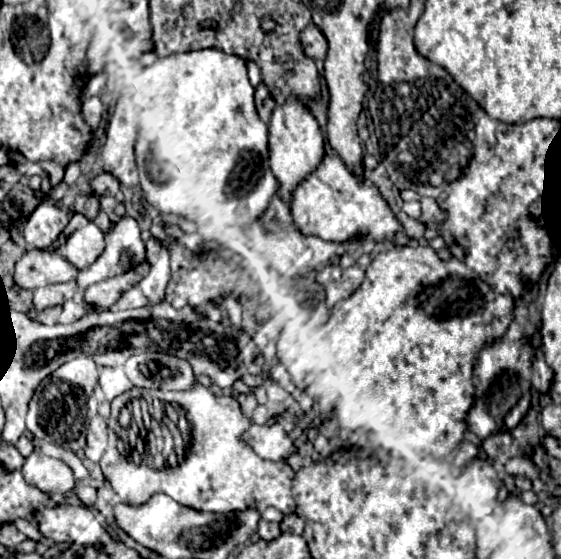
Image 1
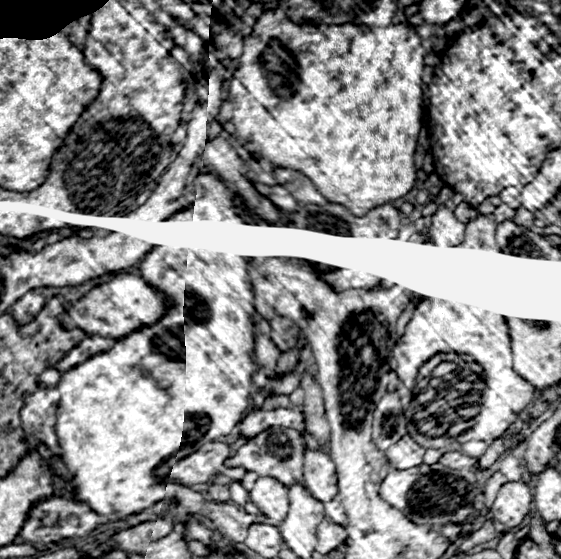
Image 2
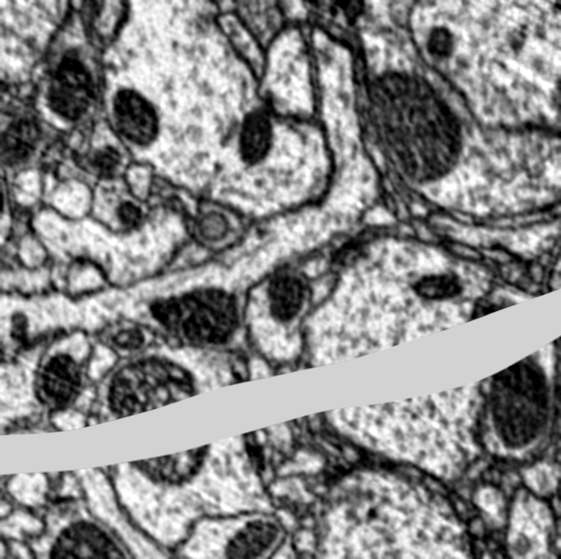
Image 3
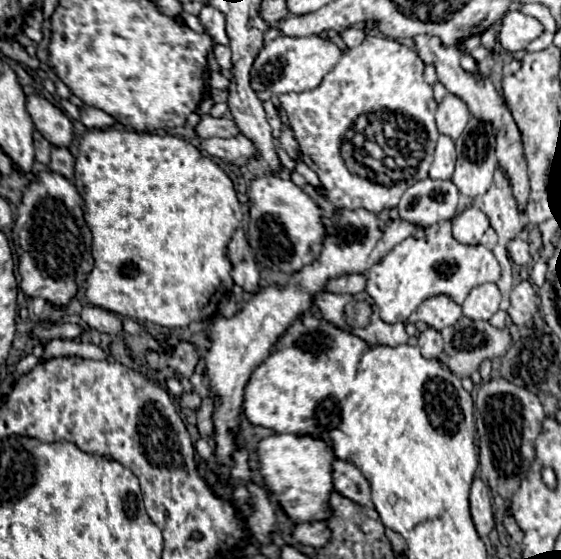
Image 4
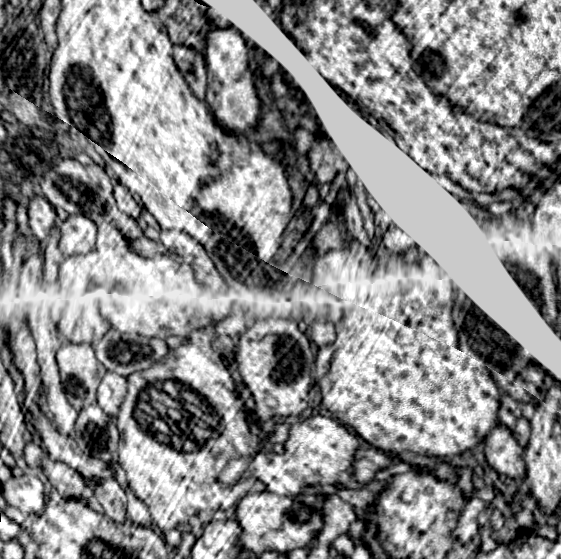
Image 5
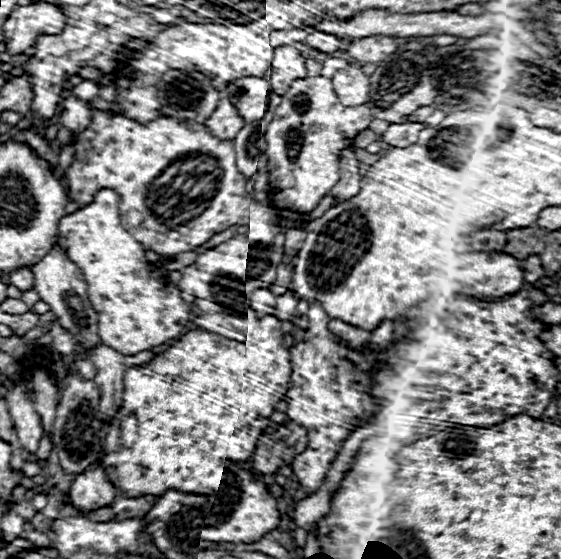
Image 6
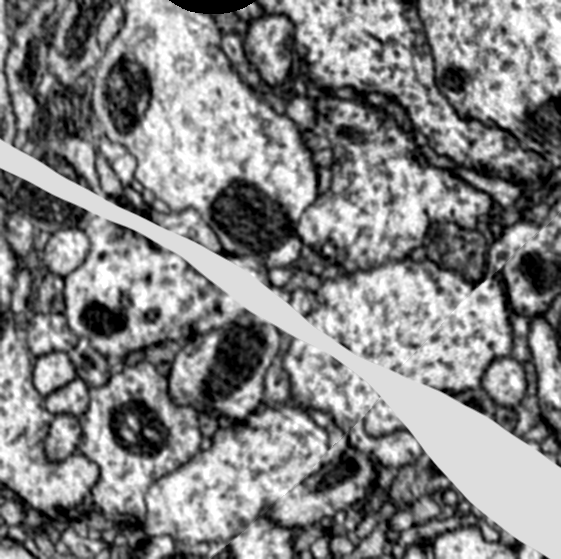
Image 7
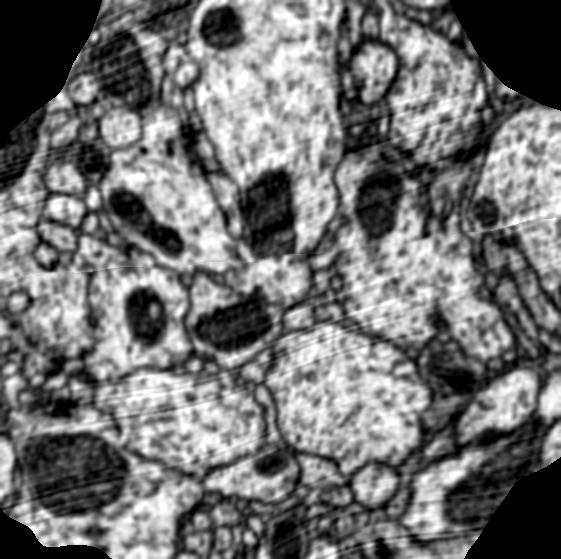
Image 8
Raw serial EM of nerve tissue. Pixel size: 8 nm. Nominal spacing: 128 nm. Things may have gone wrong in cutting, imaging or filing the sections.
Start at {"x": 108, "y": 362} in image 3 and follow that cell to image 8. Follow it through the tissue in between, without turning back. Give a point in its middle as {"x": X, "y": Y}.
{"x": 62, "y": 239}

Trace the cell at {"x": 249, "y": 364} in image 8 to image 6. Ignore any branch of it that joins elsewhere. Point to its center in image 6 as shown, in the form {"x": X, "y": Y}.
{"x": 211, "y": 322}

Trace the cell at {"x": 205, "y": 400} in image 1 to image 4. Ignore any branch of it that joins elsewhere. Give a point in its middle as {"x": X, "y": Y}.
{"x": 371, "y": 75}

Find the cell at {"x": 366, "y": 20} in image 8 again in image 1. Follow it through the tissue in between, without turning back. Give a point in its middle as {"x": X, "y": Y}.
{"x": 313, "y": 43}

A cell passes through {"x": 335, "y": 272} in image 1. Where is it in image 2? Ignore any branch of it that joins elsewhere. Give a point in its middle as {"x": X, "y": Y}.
{"x": 284, "y": 198}

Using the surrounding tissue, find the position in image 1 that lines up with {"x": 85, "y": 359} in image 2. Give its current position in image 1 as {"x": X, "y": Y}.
{"x": 251, "y": 83}

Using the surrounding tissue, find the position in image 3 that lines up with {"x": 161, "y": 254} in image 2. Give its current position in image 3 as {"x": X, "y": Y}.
{"x": 330, "y": 155}

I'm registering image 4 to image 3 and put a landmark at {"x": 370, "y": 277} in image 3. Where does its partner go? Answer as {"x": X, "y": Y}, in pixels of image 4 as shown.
{"x": 183, "y": 271}

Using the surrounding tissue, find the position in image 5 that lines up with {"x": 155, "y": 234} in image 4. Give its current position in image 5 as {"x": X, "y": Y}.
{"x": 414, "y": 360}

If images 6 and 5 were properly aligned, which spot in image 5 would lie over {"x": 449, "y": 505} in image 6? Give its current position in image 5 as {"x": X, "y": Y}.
{"x": 501, "y": 74}

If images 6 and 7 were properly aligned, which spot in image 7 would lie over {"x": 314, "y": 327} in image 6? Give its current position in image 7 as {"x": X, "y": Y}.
{"x": 326, "y": 228}

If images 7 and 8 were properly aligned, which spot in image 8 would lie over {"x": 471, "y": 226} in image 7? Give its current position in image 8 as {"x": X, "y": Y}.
{"x": 477, "y": 354}

